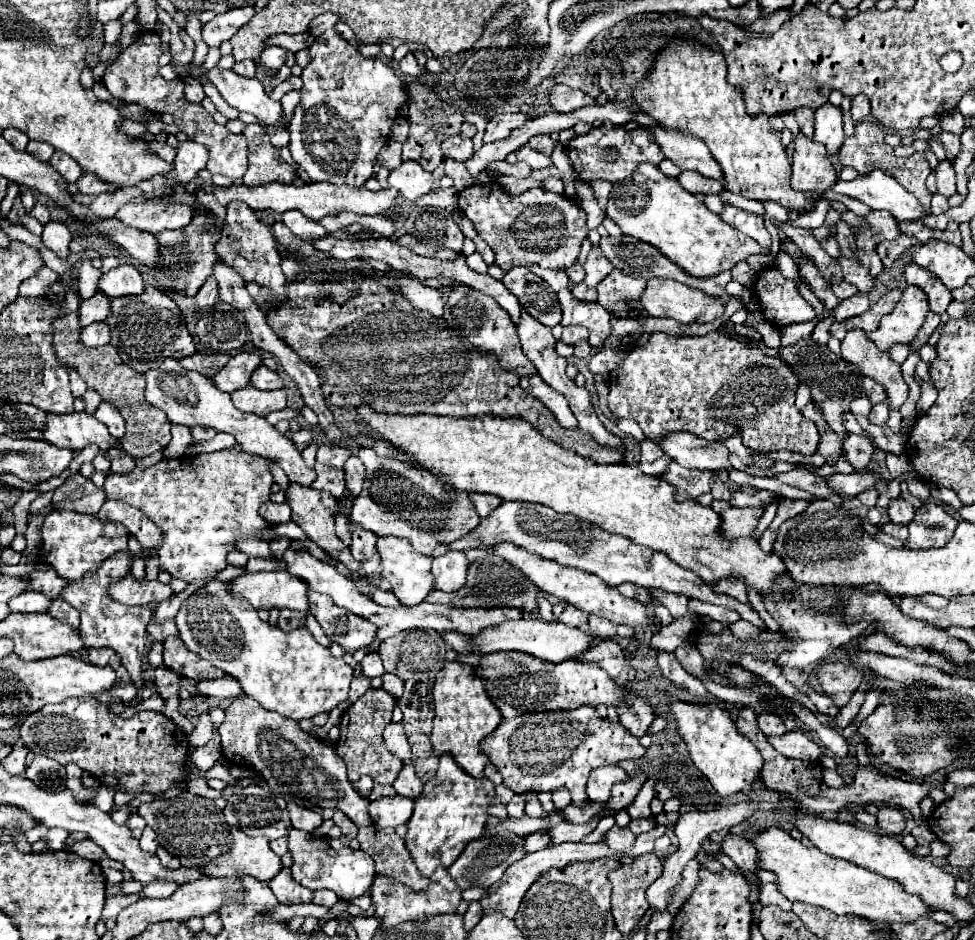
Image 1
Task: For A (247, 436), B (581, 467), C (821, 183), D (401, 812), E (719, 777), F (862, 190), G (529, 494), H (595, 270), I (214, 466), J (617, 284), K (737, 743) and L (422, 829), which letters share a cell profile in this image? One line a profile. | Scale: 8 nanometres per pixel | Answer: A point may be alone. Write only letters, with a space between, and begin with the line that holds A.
A
B G
C
D
E K
F
H
I
J
L

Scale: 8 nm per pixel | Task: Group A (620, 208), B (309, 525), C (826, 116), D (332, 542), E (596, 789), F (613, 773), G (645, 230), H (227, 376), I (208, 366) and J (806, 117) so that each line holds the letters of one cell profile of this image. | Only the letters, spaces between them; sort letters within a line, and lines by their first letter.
A G
B D
C
E F
H
I
J

